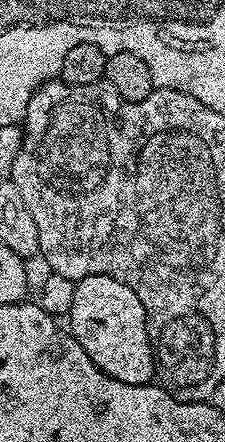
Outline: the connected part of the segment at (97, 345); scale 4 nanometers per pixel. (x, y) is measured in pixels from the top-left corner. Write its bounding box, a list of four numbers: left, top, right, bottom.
[68,274,156,386]

